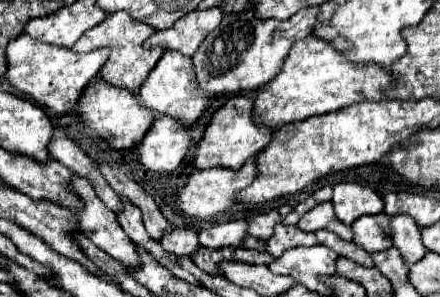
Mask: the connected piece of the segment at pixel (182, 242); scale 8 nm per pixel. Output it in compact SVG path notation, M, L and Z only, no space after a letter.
M172 227L170 231L162 233L160 243L168 253L174 253L178 257L192 255L200 247L196 233L192 229L180 229L180 227Z

